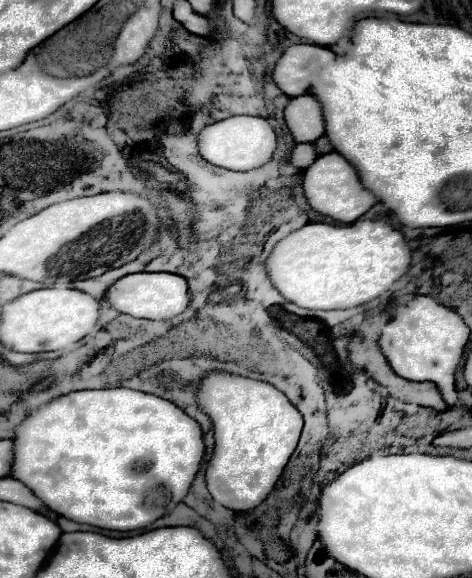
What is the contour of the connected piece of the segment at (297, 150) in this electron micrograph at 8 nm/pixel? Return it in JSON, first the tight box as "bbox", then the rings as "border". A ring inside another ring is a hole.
{"bbox":[292,143,318,169],"border":[[[298,143],[292,151],[292,163],[298,167],[298,169],[308,169],[314,161],[316,161],[318,153],[316,153],[316,147],[314,143]]]}

